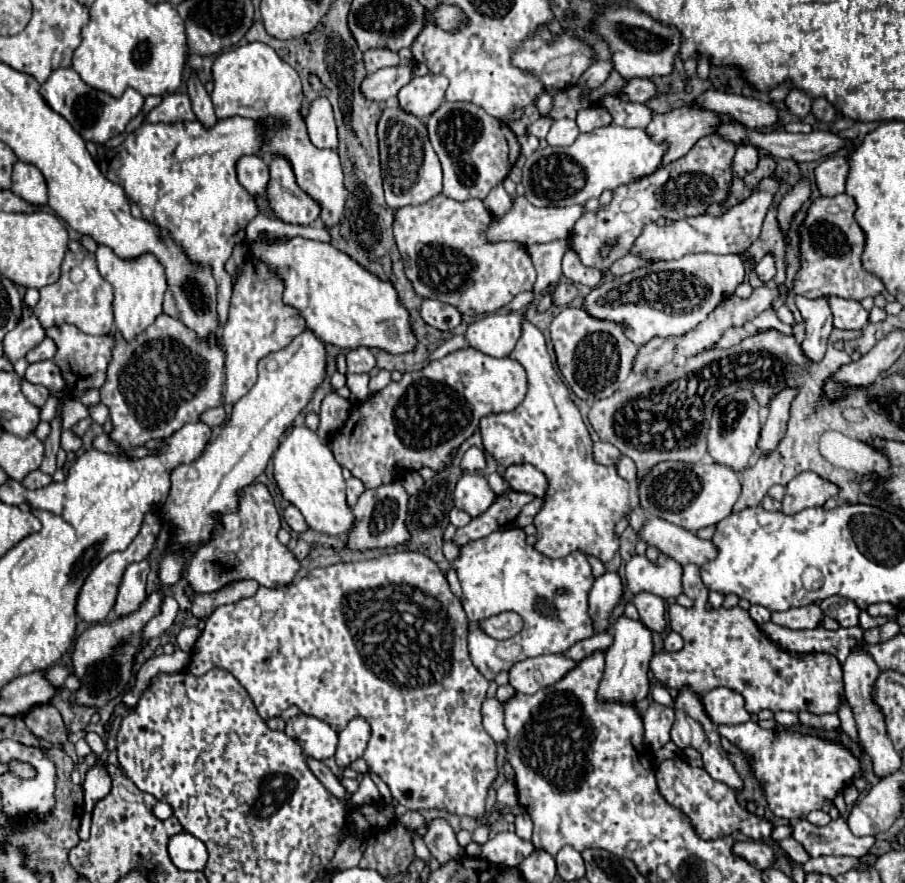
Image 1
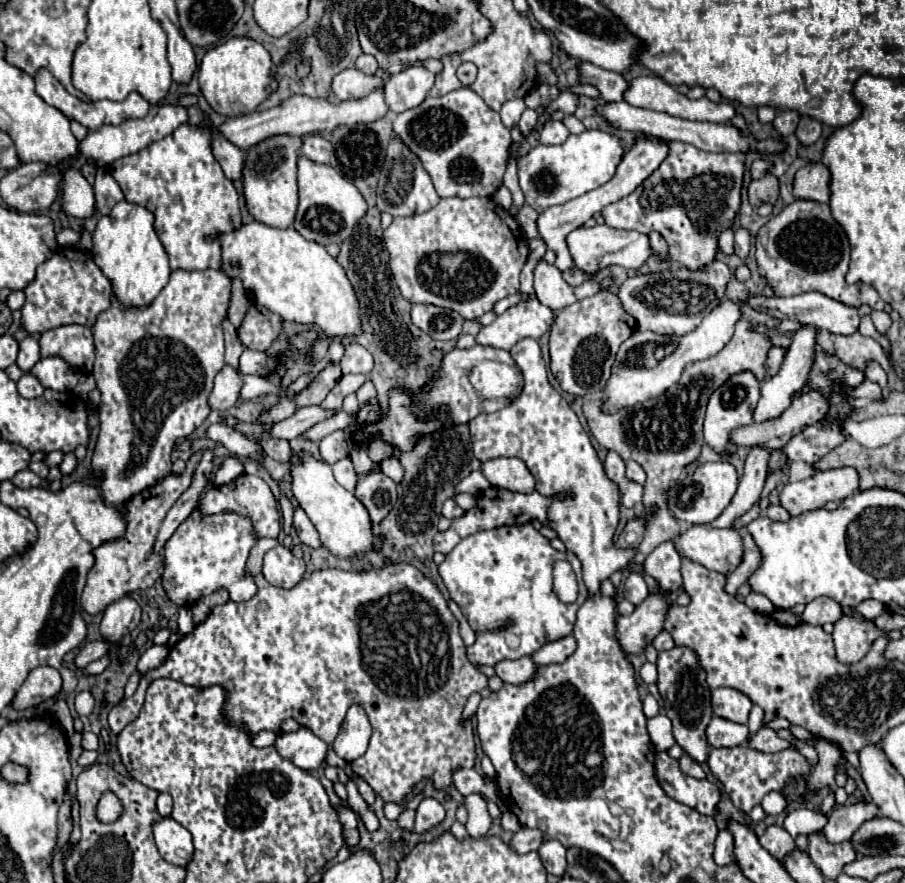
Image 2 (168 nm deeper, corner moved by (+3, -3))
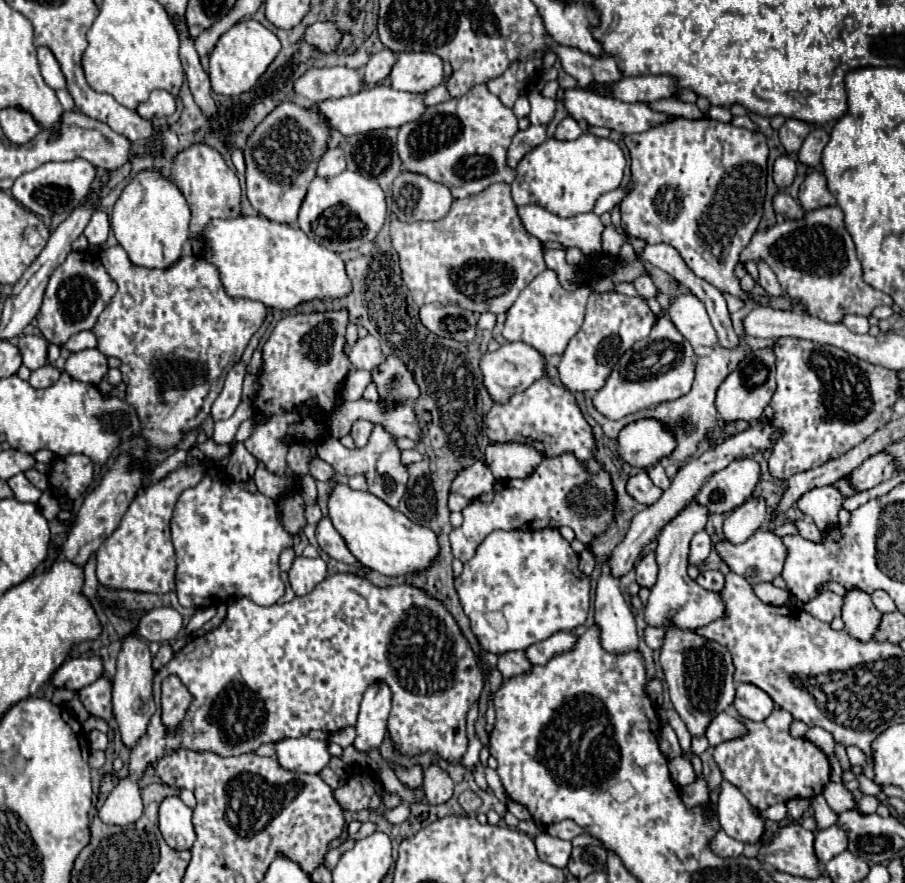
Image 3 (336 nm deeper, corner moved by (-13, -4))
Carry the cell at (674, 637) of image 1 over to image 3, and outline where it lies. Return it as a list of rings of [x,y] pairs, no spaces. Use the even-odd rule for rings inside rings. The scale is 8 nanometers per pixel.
[[[646,628],[646,632],[644,632],[644,636],[646,636],[646,642],[648,642],[648,646],[652,648],[652,650],[660,650],[662,648],[662,644],[664,644],[664,634],[666,634],[666,630],[664,628]]]

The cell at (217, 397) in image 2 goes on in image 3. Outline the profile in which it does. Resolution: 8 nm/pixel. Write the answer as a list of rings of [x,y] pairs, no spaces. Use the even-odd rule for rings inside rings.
[[[232,368],[226,376],[224,388],[216,402],[212,404],[212,418],[214,420],[226,420],[234,414],[238,404],[242,402],[242,368]]]

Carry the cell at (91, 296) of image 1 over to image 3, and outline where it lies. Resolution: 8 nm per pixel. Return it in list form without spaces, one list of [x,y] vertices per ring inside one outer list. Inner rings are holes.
[[[70,252],[64,264],[52,272],[44,302],[36,314],[38,328],[50,344],[64,344],[72,334],[82,330],[92,330],[100,312],[110,304],[116,294],[116,282],[108,276],[106,268],[100,262],[100,256],[94,252]]]

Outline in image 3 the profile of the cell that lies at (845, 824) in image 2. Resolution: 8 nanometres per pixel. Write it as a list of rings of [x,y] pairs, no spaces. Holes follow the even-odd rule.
[[[840,824],[820,830],[814,840],[814,850],[820,864],[826,864],[830,858],[844,852],[846,846],[848,846],[848,836],[844,836],[844,828],[840,828]]]

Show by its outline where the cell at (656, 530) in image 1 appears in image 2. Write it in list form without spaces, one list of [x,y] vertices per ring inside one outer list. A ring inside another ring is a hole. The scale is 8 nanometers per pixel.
[[[692,525],[674,539],[680,555],[698,561],[710,571],[732,573],[744,555],[744,543],[736,529],[714,529],[710,525]]]

